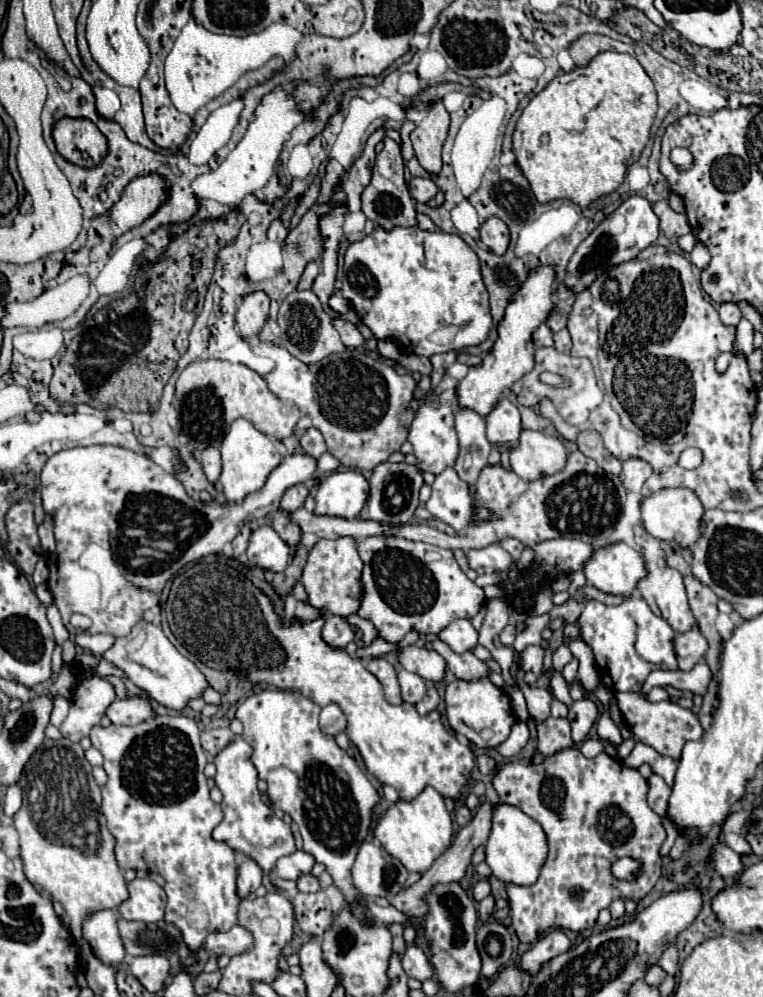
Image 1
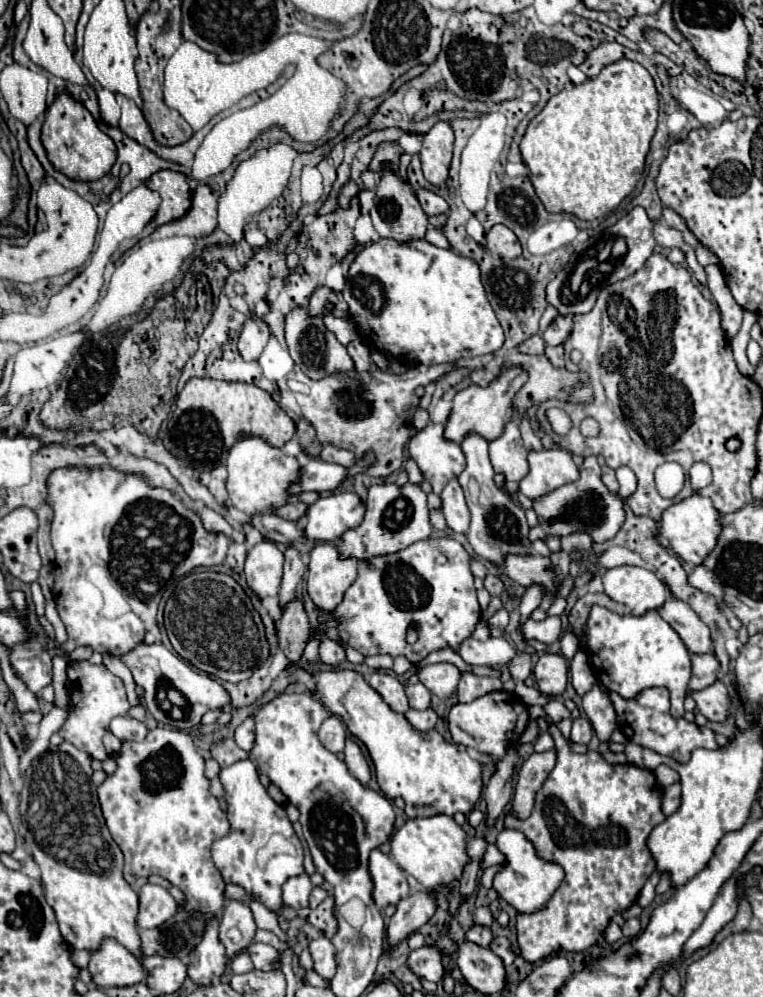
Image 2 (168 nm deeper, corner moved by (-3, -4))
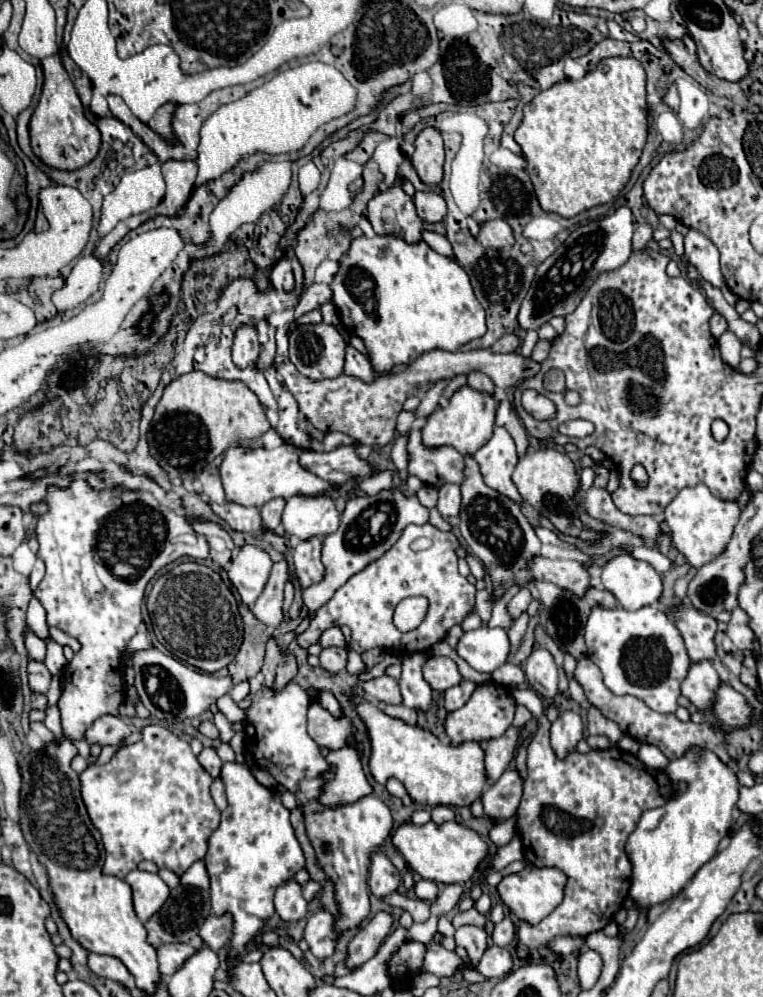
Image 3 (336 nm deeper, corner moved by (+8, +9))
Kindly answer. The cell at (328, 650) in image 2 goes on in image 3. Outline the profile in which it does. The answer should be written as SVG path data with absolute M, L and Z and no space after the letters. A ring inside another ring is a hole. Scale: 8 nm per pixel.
M324 647L320 651L320 665L330 673L346 669L346 651L342 647Z

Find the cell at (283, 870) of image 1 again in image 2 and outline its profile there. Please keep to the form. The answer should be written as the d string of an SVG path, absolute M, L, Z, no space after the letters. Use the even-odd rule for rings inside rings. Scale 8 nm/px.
M307 874L289 878L283 886L283 902L285 906L299 910L299 908L307 908L309 906L309 894L311 894L313 886Z

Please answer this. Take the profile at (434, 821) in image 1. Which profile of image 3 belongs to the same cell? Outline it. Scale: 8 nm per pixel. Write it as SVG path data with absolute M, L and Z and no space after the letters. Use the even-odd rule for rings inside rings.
M406 821L392 833L390 839L414 873L418 873L422 879L444 885L468 881L474 875L478 863L488 853L488 845L478 837L478 833L456 821L446 821L440 825L434 821L428 821L424 825Z

